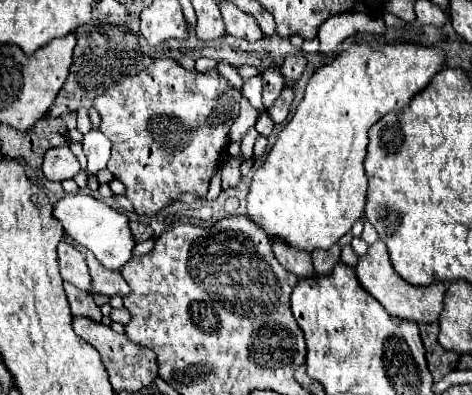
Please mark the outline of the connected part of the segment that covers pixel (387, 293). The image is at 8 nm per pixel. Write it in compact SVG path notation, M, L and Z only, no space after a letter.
M374 242L368 252L358 260L356 266L356 278L360 282L360 286L364 286L364 290L368 294L372 294L372 298L376 298L388 314L400 318L400 320L410 320L416 324L432 324L438 322L440 310L442 310L442 302L444 302L444 292L446 286L444 282L434 282L432 286L412 286L408 282L404 282L396 270L392 270L392 262L388 262L388 250L384 246L384 242Z

